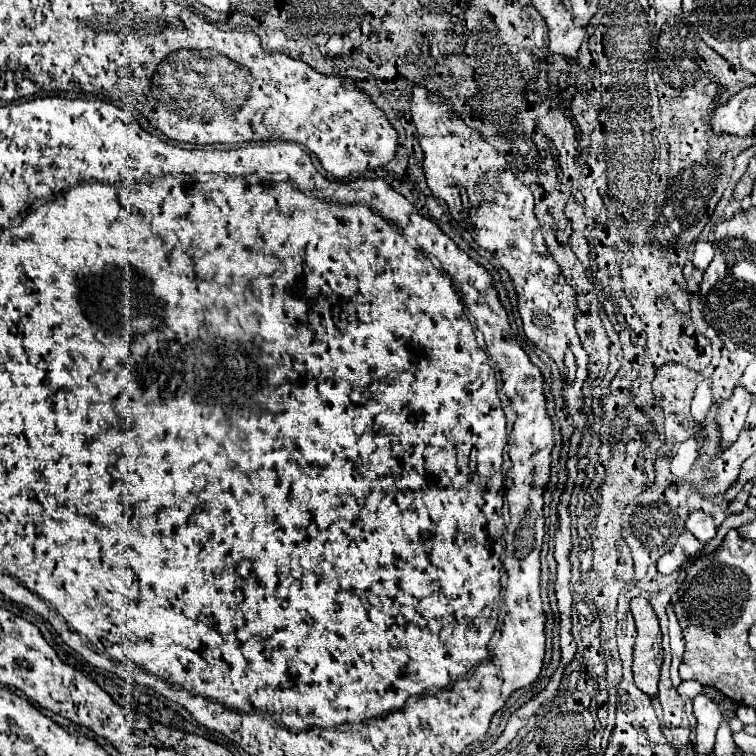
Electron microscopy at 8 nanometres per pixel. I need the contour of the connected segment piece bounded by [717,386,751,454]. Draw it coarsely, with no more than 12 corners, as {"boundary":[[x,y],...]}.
{"boundary":[[735,388],[717,410],[717,454],[729,448],[745,422],[751,394]]}

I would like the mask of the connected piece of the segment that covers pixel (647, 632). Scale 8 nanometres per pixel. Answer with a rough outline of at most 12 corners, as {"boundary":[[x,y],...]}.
{"boundary":[[637,596],[633,676],[645,694],[657,694],[663,662],[659,620]]}

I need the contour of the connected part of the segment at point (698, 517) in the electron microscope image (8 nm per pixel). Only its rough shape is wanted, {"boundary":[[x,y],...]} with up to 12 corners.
{"boundary":[[691,512],[685,528],[703,544],[717,534],[713,518]]}

